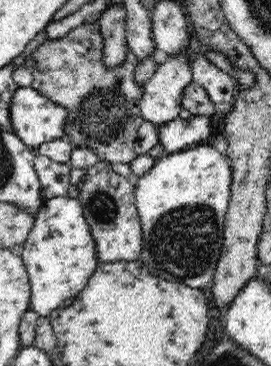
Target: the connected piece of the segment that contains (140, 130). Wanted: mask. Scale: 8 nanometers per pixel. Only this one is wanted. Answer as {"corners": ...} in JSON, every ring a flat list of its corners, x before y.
{"corners":[[98,22,82,25,64,39,46,40,32,52,29,59,33,61,29,66,33,75,31,88,67,111,63,135,74,148,89,149,99,157,100,161,129,164,136,157,148,154,148,151,157,144,158,124,146,120,140,110,143,84,136,82,134,78,134,71,140,61,128,48,124,61,121,61,120,65,104,64,104,35]]}

